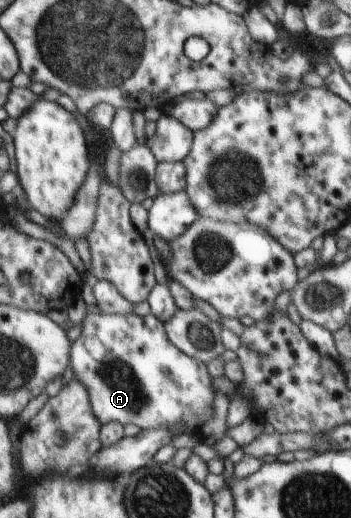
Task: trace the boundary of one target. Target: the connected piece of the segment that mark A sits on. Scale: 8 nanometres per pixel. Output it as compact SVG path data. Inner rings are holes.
M88 313L82 322L83 330L82 335L72 343L70 349L70 366L75 374L75 377L86 387L89 394L89 401L91 404L91 411L98 419L101 425L116 421L122 423L124 426L127 424L135 424L141 430L146 429L177 429L180 433L194 434L198 436L199 430L213 417L214 412L214 397L215 388L213 387L213 376L207 369L207 363L197 361L195 358L184 354L179 348L170 342L164 323L152 313L146 316L138 316L136 313L124 314L105 314L98 315Z

